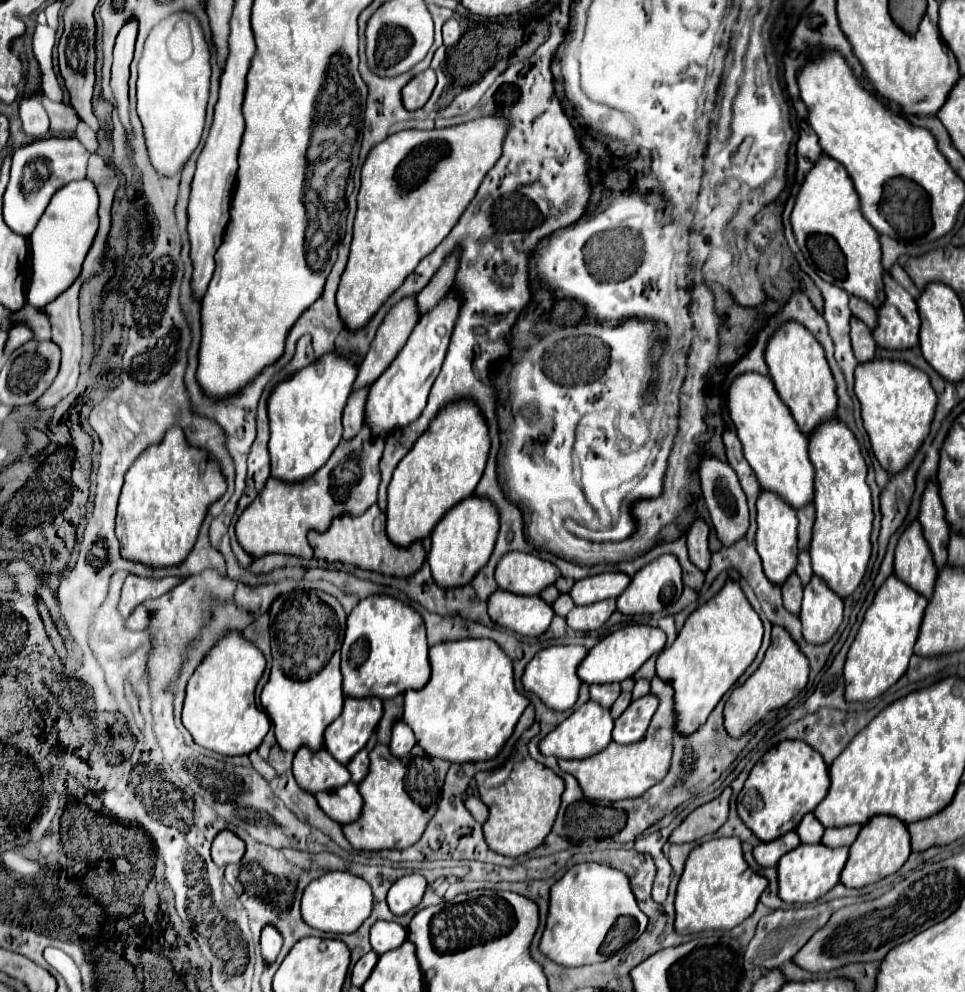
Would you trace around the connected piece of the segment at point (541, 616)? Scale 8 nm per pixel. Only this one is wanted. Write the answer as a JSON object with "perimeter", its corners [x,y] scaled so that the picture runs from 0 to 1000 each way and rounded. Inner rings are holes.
{"perimeter":[[[513,595],[507,601],[507,621],[513,629],[542,641],[563,639],[575,617],[559,601],[538,601],[527,595]]]}

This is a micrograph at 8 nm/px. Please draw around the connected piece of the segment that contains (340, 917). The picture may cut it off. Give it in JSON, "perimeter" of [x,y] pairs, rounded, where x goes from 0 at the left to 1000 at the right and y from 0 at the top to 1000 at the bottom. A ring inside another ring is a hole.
{"perimeter":[[[339,879],[333,885],[324,887],[314,899],[312,923],[322,935],[328,935],[333,940],[364,942],[384,921],[384,911],[387,911],[387,899],[380,887],[364,879]]]}

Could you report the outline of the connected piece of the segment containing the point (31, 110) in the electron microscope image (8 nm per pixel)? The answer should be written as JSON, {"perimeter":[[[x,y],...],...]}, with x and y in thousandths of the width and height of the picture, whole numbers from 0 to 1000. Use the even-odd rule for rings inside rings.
{"perimeter":[[[32,97],[22,103],[22,123],[24,123],[24,133],[32,139],[45,139],[51,133],[51,119],[40,105],[42,97]]]}

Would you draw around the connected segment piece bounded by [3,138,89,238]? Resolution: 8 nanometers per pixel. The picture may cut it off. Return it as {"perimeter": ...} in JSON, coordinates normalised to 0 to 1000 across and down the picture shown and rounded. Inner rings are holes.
{"perimeter":[[[47,139],[30,147],[22,147],[13,155],[11,181],[3,198],[3,220],[5,226],[20,238],[30,240],[40,220],[45,218],[53,198],[76,181],[90,177],[92,153],[80,139]]]}

